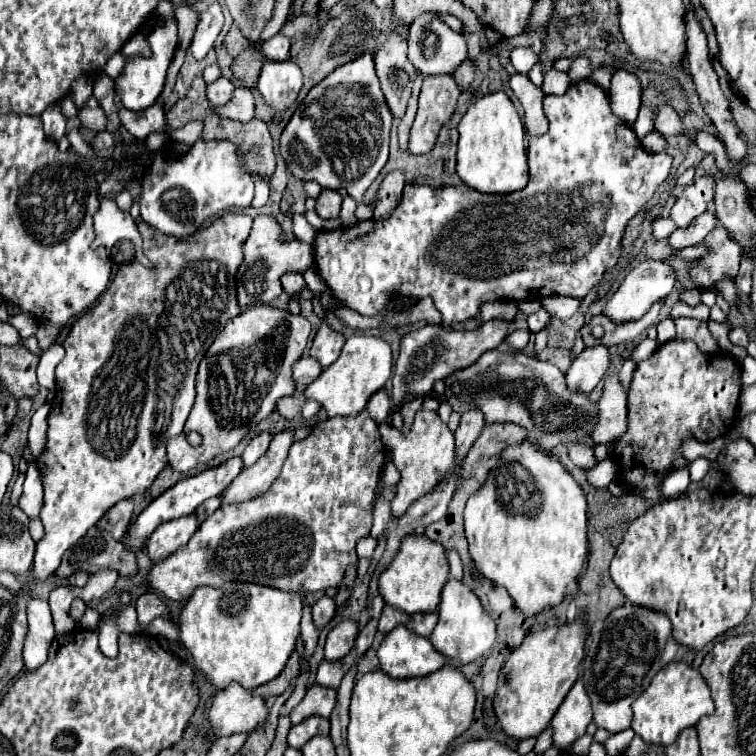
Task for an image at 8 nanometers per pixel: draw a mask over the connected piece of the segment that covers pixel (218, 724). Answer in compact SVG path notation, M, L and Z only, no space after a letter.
M232 683L218 691L210 707L210 723L216 737L234 733L252 733L268 719L268 707L262 697L254 697L242 685Z

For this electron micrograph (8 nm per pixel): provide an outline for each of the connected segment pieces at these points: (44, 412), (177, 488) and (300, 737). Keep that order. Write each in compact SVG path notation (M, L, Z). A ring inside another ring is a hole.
M42 405L34 417L32 417L32 425L30 425L30 433L28 433L28 445L32 449L34 459L38 459L38 455L42 453L44 445L46 445L46 429L48 429L48 413L50 413L50 405Z
M232 457L232 459L224 461L224 463L220 463L218 467L206 469L206 471L194 475L194 477L188 477L188 479L178 481L174 487L170 487L170 489L164 491L158 499L154 499L154 501L134 519L134 523L130 525L128 535L126 535L124 541L130 543L134 551L138 551L138 549L142 547L142 543L146 543L146 539L150 537L150 533L152 533L158 525L162 525L162 523L166 523L166 521L172 521L172 519L178 519L178 517L182 517L182 515L194 513L196 507L202 505L206 499L216 497L218 493L222 493L222 491L226 489L226 485L230 485L230 481L232 481L242 469L244 469L242 457Z
M314 715L314 717L310 717L310 719L298 723L296 727L290 729L288 745L300 749L300 747L302 747L306 741L310 741L312 737L316 737L316 735L328 735L328 733L330 733L330 719Z

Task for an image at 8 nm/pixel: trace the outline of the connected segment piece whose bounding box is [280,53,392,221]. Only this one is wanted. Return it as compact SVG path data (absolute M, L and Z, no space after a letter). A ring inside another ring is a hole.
M364 53L356 61L338 67L310 89L282 131L280 155L296 179L316 181L326 189L346 189L358 203L356 217L360 221L370 219L372 207L362 203L362 199L388 161L390 125L392 113L380 91L374 57L372 53ZM304 151L314 159L314 169L304 169Z

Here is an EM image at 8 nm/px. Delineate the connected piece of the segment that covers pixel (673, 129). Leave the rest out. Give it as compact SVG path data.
M660 105L656 109L656 117L654 117L654 127L658 133L662 135L682 135L682 121L678 119L678 113L670 107L670 105Z

